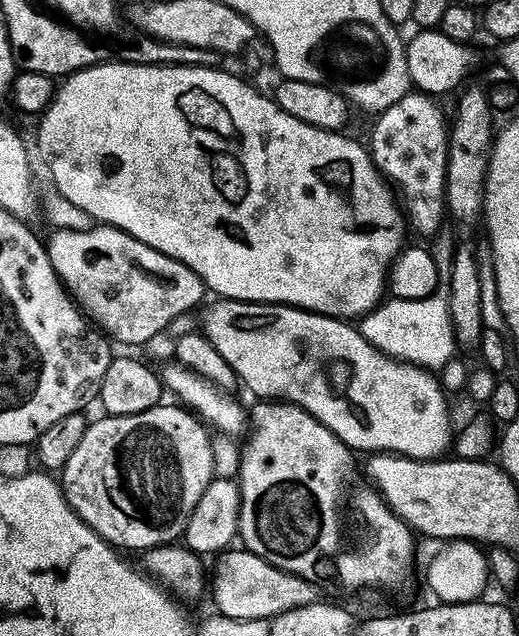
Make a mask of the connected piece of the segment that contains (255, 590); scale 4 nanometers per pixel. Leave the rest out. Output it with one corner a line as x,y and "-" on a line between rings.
229,548
215,562
214,576
210,578
210,598
212,594
215,611
221,616
240,620
270,620
290,608
304,607
319,599
319,587
315,583
288,570
278,569
249,550

